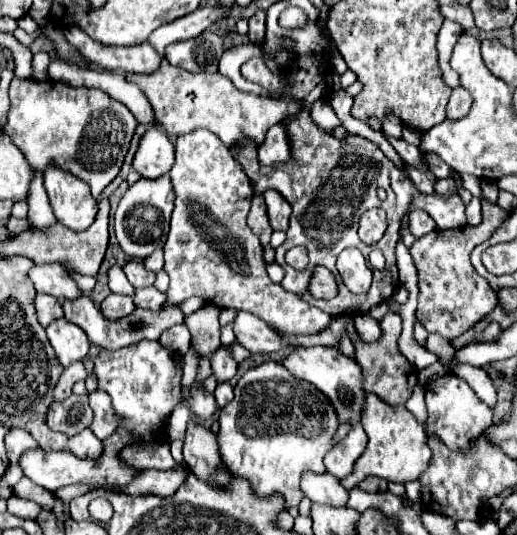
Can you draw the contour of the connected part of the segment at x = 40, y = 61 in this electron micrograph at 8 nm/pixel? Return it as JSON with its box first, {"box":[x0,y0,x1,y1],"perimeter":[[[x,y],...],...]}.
{"box":[32,52,52,81],"perimeter":[[[39,52],[33,55],[32,67],[33,75],[32,79],[37,81],[47,81],[50,78],[47,75],[47,68],[51,63],[52,59],[48,53]]]}

